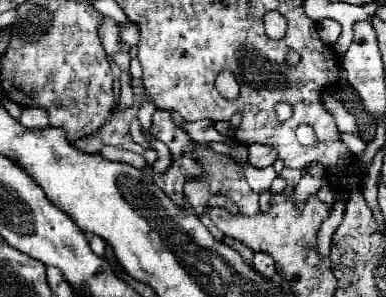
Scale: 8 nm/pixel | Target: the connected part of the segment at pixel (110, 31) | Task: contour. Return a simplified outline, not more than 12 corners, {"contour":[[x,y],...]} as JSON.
{"contour":[[107,17],[99,25],[107,57],[125,51],[119,27]]}

